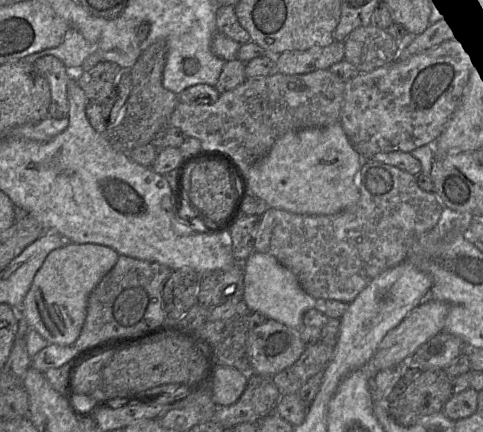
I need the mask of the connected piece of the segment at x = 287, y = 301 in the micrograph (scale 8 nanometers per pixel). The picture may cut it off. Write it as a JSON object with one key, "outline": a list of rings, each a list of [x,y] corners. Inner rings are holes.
{"outline":[[[254,252],[243,264],[244,294],[247,308],[276,320],[290,328],[301,330],[303,314],[314,308],[315,301],[300,285],[297,277],[278,260],[266,253]]]}

